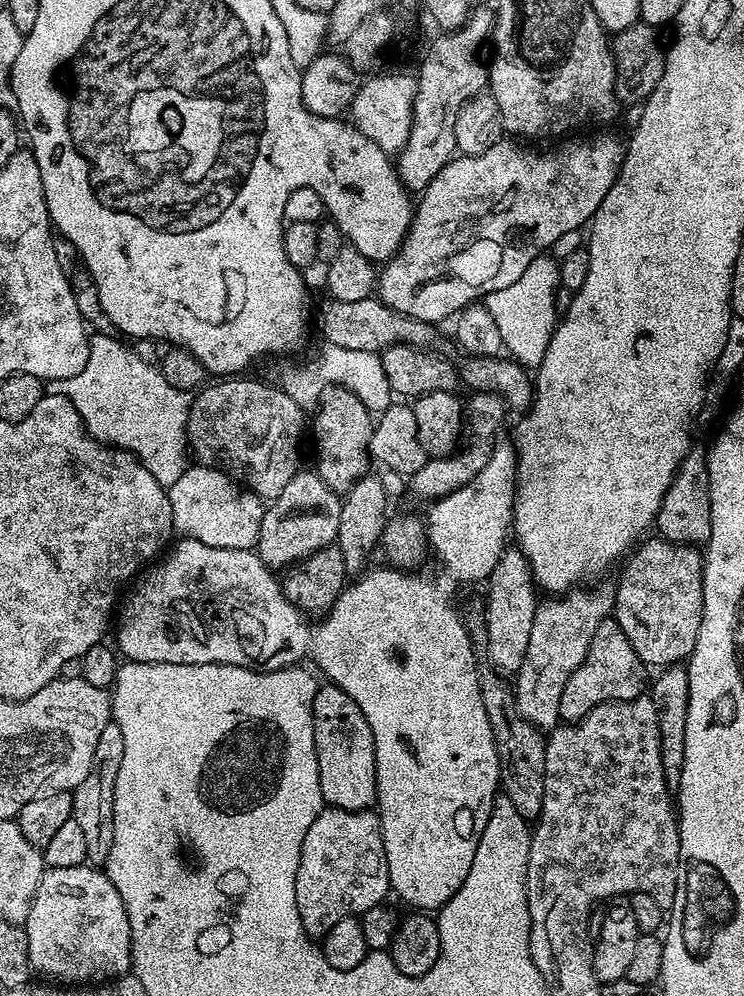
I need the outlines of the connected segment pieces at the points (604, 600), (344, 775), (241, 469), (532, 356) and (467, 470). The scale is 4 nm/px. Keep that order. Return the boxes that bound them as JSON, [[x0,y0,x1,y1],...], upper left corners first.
[[514,583,616,730],[312,683,376,812],[188,378,306,502],[482,254,562,370],[410,392,506,502]]

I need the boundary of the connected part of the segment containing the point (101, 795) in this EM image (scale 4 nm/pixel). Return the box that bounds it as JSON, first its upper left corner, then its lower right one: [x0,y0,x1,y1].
[72,722,122,866]

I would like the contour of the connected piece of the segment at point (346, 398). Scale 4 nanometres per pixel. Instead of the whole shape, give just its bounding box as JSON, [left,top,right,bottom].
[310,386,374,494]

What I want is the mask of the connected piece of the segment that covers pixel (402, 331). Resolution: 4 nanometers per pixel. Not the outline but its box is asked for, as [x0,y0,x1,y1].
[314,296,437,352]

